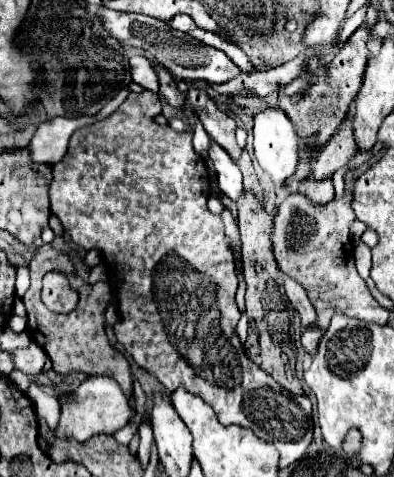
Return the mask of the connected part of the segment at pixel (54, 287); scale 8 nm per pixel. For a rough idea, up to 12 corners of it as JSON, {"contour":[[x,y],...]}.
{"contour":[[61,271],[43,277],[43,303],[69,313],[79,301]]}

